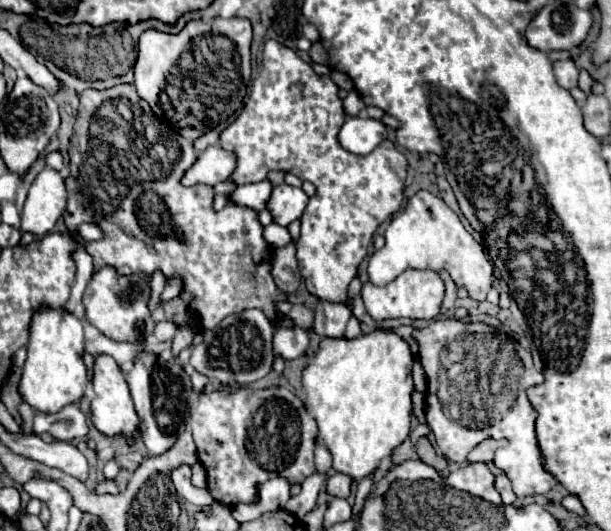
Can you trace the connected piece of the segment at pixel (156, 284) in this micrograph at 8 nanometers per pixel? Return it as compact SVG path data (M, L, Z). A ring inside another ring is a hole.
M158 270L157 272L155 272L155 274L153 274L150 282L151 287L151 294L149 300L150 311L153 311L157 306L157 303L159 302L160 295L164 289L165 281L166 278L161 271Z

